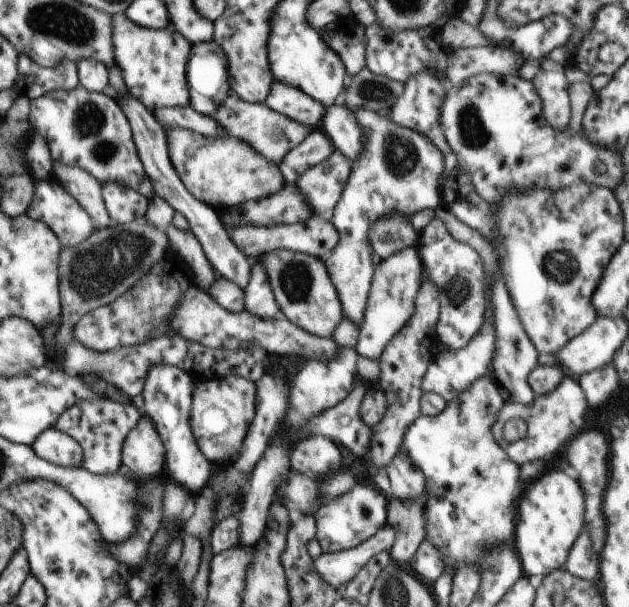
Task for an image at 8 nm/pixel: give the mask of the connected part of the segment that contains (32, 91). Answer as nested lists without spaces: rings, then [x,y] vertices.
[[[22,55],[20,69],[23,80],[20,81],[19,92],[29,99],[40,98],[56,89],[74,90],[80,84],[77,63],[70,59],[46,68],[34,62],[28,55]]]

